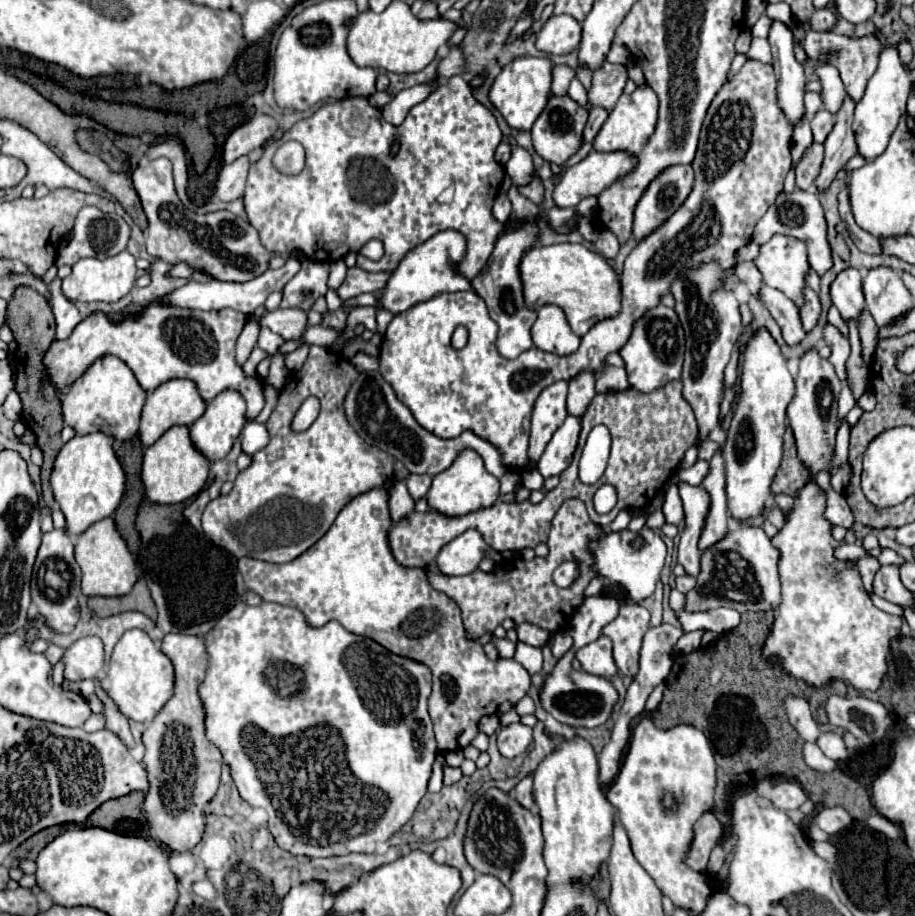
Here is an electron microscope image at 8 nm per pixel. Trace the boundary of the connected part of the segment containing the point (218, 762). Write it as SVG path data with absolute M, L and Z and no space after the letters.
M167 634L163 638L161 650L171 658L175 666L175 694L143 732L143 744L147 748L143 760L147 764L151 782L151 788L145 796L143 814L149 820L151 830L161 844L169 846L169 850L173 852L185 852L193 850L201 842L201 836L205 832L205 806L215 798L215 792L219 790L223 754L205 736L205 708L199 700L199 684L203 682L207 670L207 646L203 644L203 638L187 634Z

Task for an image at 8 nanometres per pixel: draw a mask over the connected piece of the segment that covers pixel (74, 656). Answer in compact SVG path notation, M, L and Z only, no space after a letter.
M85 636L73 642L63 656L65 680L95 680L105 664L103 642L97 636Z

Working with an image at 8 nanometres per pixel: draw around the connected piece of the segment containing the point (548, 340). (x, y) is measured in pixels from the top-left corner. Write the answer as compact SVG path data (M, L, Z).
M547 304L539 310L539 318L531 328L531 336L537 348L545 352L555 352L561 356L573 354L581 342L581 338L571 332L565 312L553 304Z

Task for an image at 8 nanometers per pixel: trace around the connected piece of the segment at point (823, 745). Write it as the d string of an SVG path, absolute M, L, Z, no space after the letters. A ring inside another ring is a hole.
M823 732L823 734L819 736L819 740L817 740L817 746L823 750L823 754L825 754L827 758L831 758L831 760L835 760L835 762L849 758L843 738L837 736L837 734L827 734L827 732Z

